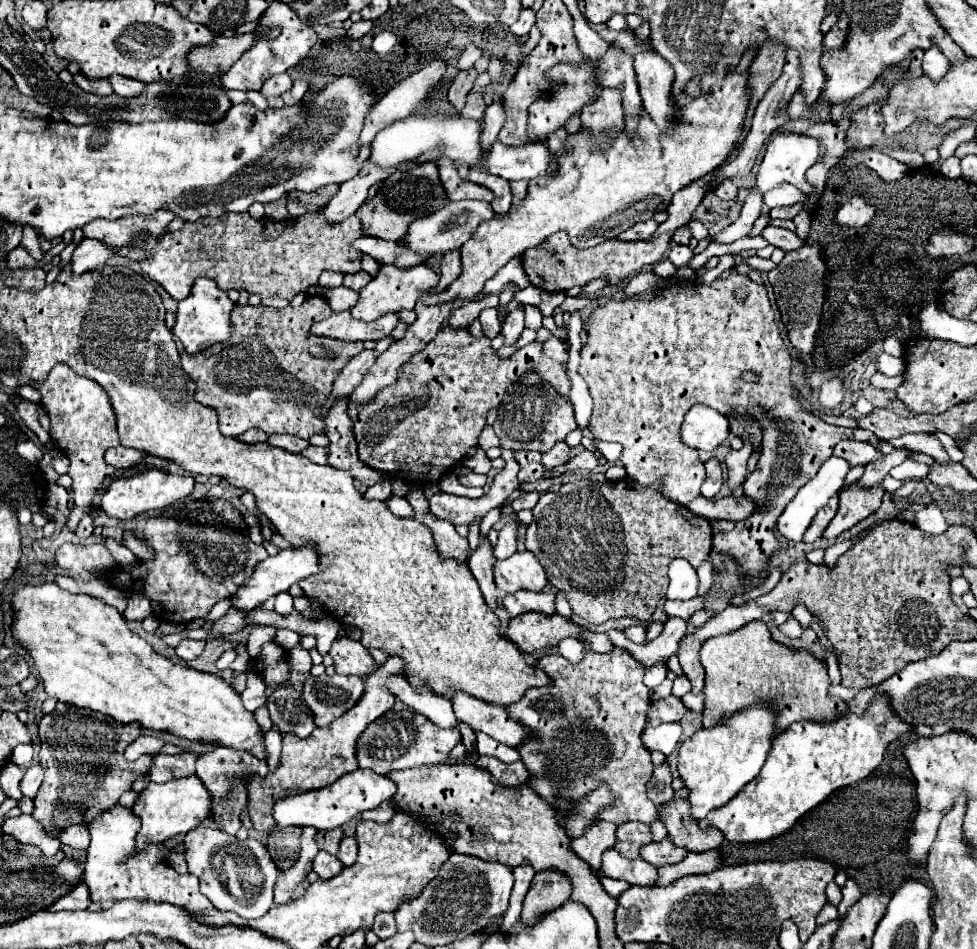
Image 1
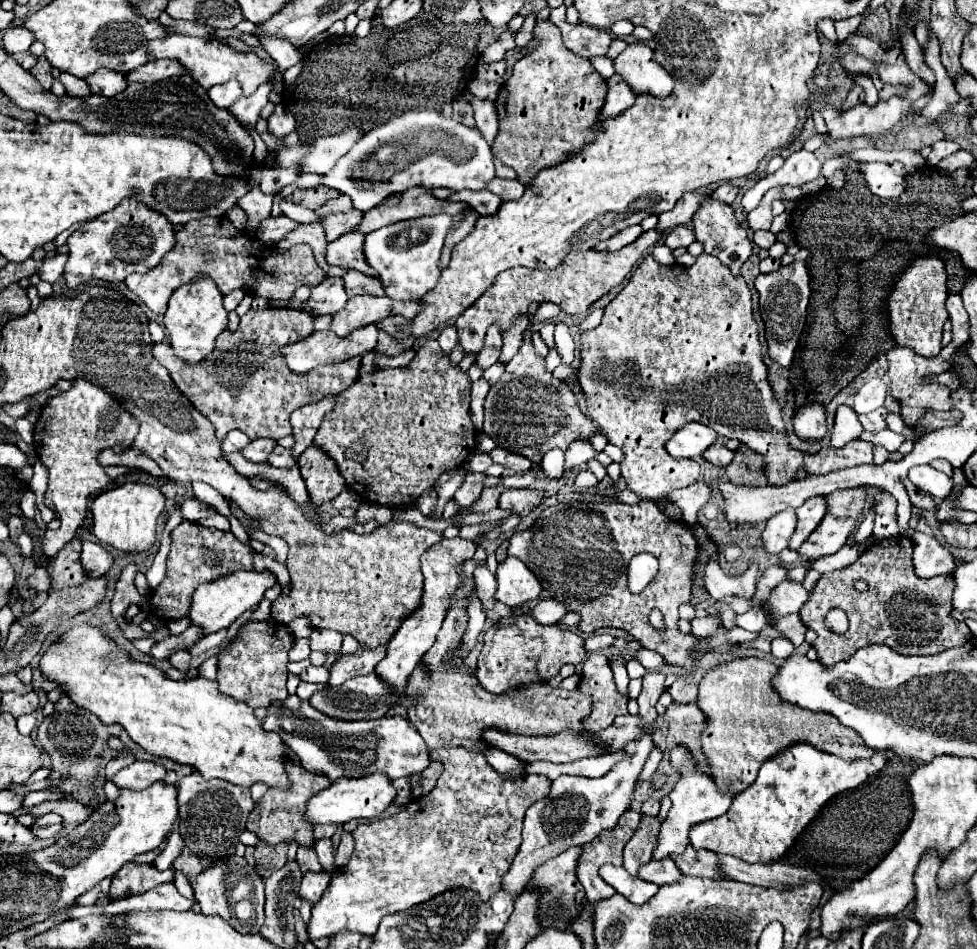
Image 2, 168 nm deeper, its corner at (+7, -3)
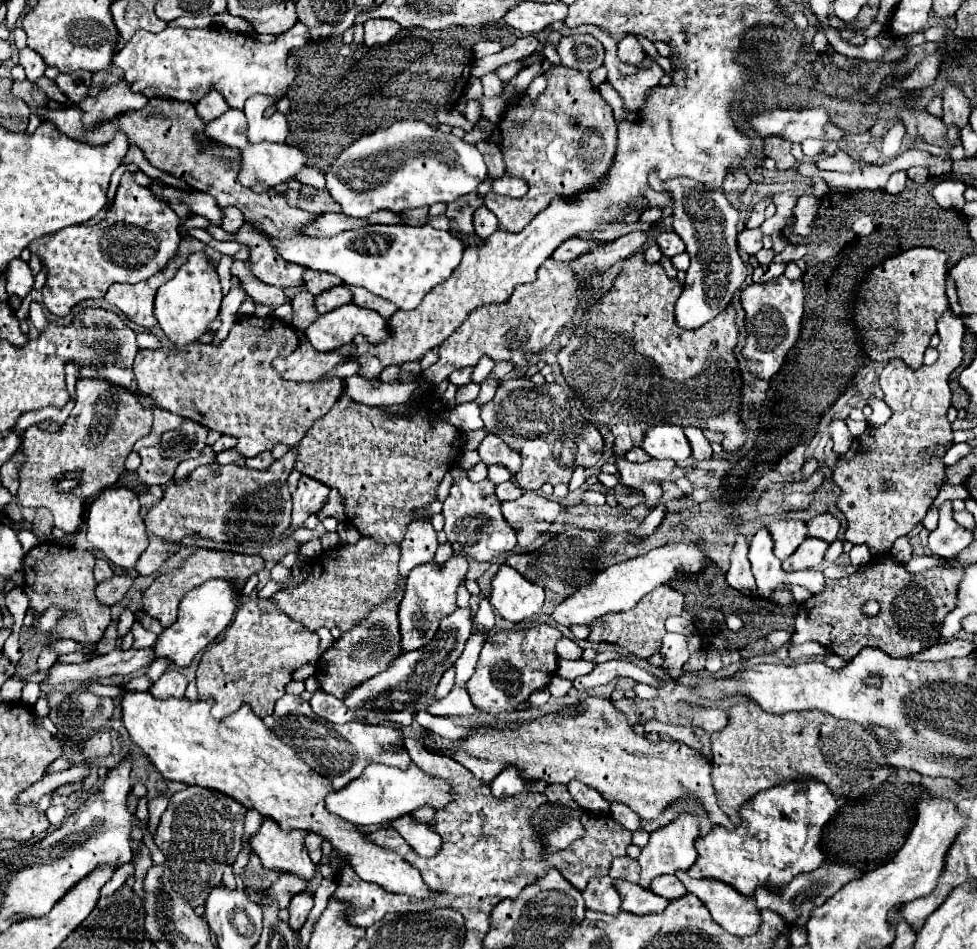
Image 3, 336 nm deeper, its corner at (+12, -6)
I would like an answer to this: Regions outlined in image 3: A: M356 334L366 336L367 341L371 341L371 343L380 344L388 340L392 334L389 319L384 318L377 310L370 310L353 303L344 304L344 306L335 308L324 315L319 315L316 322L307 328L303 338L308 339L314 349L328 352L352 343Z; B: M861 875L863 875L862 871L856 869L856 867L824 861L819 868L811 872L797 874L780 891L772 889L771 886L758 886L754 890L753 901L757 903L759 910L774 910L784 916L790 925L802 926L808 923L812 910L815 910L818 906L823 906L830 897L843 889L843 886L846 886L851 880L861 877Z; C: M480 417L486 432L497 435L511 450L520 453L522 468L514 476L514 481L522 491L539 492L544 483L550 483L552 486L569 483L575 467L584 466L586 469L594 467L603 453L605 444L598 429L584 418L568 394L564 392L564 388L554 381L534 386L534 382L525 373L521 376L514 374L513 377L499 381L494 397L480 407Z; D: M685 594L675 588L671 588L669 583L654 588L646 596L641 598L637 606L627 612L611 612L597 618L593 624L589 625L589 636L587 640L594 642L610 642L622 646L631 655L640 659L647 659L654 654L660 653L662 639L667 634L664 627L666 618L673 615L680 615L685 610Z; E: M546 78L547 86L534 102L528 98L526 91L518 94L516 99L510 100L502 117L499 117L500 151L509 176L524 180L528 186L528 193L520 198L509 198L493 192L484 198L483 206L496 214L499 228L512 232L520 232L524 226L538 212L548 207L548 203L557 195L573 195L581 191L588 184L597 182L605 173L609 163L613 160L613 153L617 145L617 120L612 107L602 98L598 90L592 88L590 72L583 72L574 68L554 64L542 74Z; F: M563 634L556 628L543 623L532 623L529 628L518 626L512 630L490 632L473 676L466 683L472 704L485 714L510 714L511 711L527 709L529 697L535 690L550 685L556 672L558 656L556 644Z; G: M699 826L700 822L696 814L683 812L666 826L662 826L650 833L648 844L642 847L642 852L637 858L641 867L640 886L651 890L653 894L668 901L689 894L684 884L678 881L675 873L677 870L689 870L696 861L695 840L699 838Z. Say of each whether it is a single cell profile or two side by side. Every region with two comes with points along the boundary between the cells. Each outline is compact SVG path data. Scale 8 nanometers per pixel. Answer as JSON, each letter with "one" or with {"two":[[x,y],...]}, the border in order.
{"A":"one","B":"one","C":"one","D":"one","E":"one","F":"one","G":{"two":[[674,874],[662,873],[658,875],[650,883],[649,888]]}}

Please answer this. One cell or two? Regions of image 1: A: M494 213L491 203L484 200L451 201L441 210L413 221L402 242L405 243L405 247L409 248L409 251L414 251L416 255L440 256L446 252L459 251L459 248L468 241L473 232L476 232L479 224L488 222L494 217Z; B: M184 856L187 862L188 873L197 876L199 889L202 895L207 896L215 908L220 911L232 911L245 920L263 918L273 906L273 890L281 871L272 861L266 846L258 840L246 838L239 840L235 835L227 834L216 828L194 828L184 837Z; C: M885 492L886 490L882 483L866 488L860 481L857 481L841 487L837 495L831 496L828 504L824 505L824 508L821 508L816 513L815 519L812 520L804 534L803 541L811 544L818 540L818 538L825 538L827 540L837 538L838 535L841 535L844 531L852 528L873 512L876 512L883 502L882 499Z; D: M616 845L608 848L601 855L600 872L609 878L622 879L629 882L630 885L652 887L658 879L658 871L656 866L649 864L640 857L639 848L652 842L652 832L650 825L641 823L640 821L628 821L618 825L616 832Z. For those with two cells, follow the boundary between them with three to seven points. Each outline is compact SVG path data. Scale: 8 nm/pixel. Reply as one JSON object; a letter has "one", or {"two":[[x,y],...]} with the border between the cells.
{"A":"one","B":"one","C":{"two":[[837,494],[837,512],[825,527],[822,534],[823,537]]},"D":{"two":[[613,848],[629,858],[639,857]]}}

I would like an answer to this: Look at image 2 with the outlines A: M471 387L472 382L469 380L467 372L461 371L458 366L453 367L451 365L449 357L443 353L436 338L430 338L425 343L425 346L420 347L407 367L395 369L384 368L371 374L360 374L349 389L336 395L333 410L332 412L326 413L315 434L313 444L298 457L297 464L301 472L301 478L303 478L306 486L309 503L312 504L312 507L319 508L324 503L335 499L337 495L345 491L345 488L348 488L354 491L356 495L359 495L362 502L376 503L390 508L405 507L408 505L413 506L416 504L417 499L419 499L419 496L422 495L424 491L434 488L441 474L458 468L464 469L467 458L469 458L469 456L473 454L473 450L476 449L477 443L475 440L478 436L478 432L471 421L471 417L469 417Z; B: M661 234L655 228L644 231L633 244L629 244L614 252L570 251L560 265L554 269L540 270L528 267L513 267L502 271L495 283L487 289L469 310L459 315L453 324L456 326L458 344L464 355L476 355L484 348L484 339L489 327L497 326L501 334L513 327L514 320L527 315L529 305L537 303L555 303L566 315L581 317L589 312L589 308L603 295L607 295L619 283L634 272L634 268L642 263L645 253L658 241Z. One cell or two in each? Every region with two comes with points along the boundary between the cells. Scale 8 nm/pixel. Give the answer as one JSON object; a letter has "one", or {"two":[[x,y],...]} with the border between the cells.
{"A":{"two":[[312,444],[319,447],[336,465],[346,487]]},"B":"one"}

